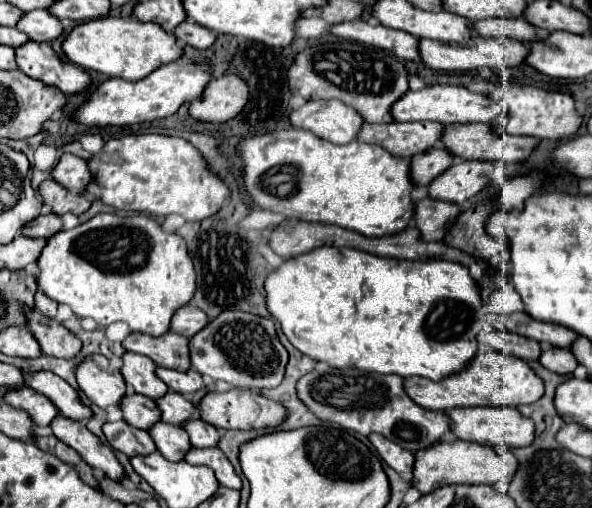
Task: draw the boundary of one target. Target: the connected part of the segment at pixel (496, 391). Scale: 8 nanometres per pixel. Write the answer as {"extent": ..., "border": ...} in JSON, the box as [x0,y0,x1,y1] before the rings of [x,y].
{"extent":[404,351,544,411],"border":[[[490,351],[490,353],[478,353],[462,375],[450,375],[450,379],[442,379],[442,383],[434,383],[432,379],[406,379],[404,389],[410,395],[410,399],[414,399],[420,407],[430,411],[448,411],[454,407],[478,407],[478,405],[496,405],[496,407],[528,405],[544,395],[544,381],[530,369],[526,361],[518,357],[500,355],[498,351]]]}

